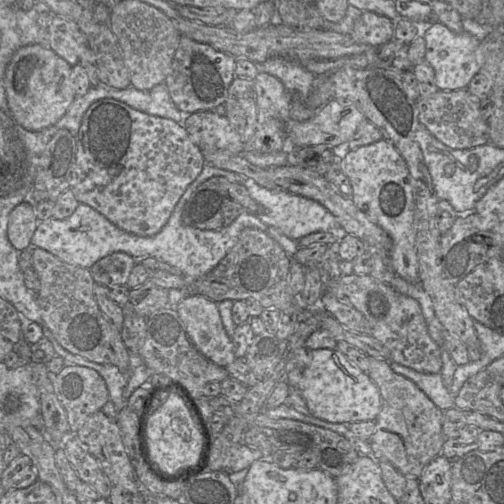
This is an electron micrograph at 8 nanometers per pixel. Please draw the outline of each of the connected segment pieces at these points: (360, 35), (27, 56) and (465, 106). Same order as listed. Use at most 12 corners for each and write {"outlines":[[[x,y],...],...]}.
{"outlines":[[[363,11],[350,37],[380,47],[394,39],[394,23]],[[38,43],[5,72],[10,117],[40,131],[75,99],[72,66]],[[467,89],[417,101],[419,121],[452,149],[489,143]]]}

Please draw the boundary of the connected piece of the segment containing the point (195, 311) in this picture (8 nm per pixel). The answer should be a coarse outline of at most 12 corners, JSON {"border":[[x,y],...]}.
{"border":[[189,295],[175,310],[201,355],[236,359],[217,302]]}

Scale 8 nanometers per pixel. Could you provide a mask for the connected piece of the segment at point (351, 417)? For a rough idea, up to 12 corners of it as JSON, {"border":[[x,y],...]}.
{"border":[[316,349],[297,390],[309,415],[375,421],[381,395],[336,349]]}

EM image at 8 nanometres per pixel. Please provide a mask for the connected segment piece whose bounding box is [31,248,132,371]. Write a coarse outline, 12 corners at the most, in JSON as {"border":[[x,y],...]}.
{"border":[[32,249],[43,325],[68,352],[131,370],[89,269]]}

